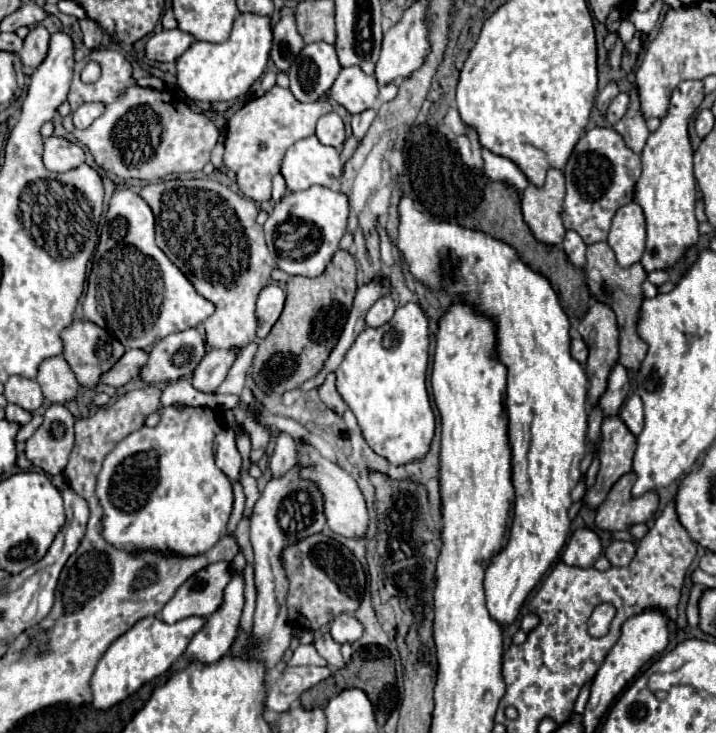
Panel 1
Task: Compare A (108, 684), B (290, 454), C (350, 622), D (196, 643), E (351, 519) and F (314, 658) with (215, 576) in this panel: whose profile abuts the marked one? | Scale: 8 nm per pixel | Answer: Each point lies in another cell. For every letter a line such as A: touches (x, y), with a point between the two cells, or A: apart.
A: touches (179, 620)
B: apart
C: apart
D: touches (222, 596)
E: apart
F: apart

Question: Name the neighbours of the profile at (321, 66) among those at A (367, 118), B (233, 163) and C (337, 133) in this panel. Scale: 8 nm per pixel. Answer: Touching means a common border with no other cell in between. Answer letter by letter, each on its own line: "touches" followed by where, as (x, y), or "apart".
A: apart
B: touches (302, 102)
C: apart

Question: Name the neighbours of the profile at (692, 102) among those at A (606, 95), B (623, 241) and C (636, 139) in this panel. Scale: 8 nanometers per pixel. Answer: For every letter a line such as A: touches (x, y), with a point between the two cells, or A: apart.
A: apart
B: touches (645, 227)
C: touches (645, 144)

